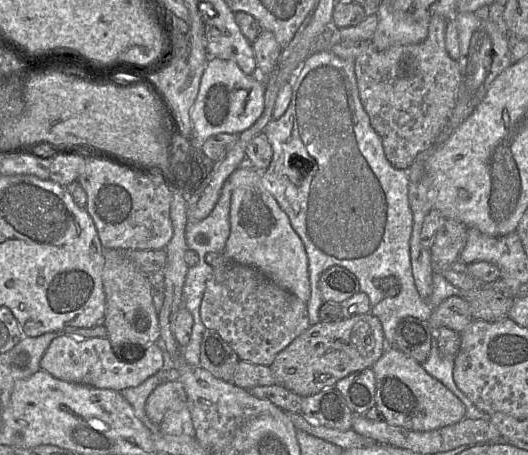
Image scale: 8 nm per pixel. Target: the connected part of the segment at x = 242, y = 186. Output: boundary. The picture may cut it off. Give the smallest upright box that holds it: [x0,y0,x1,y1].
[223,164,311,303]

